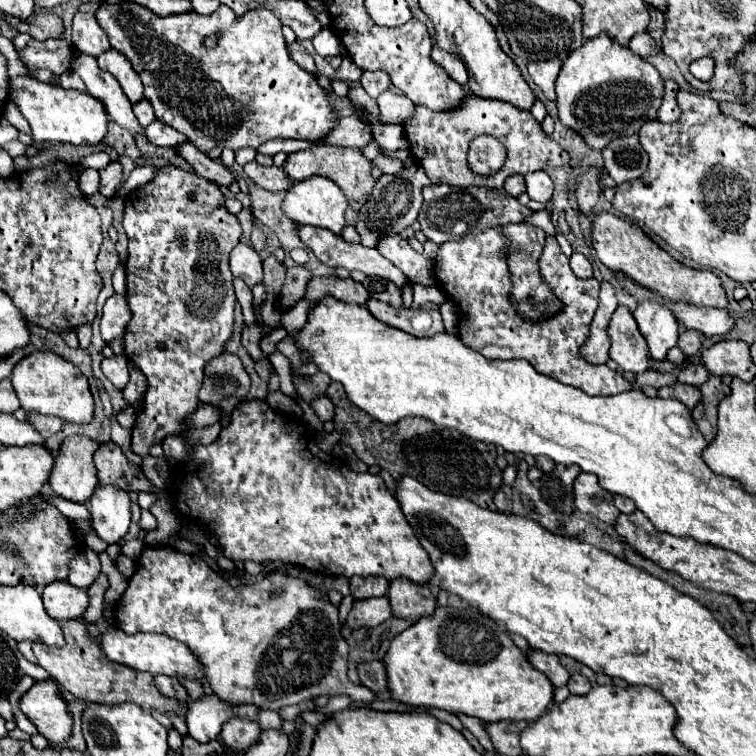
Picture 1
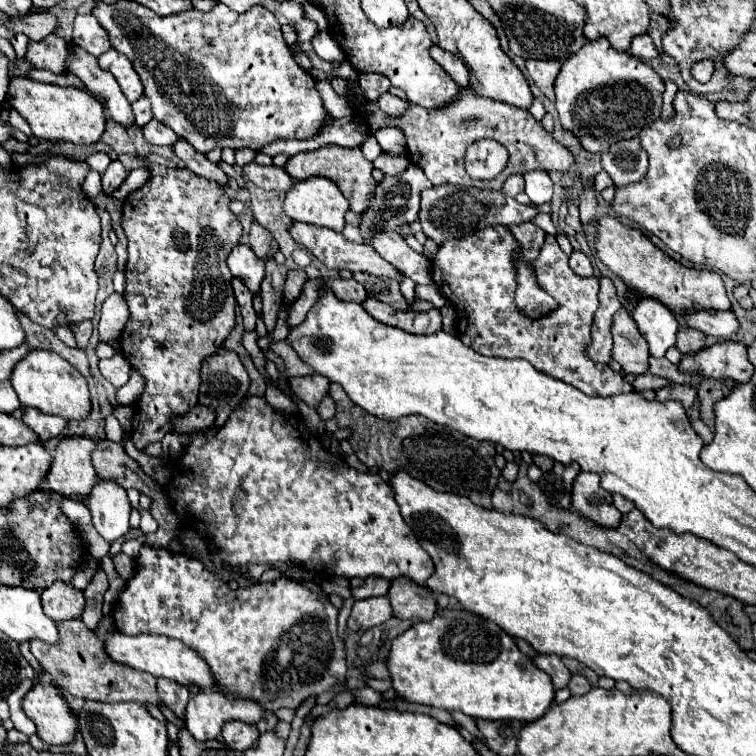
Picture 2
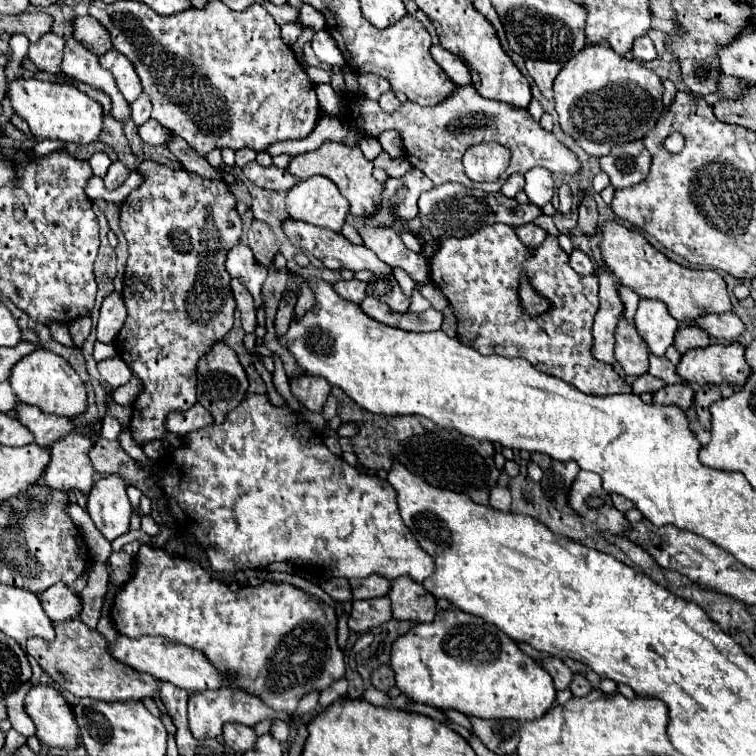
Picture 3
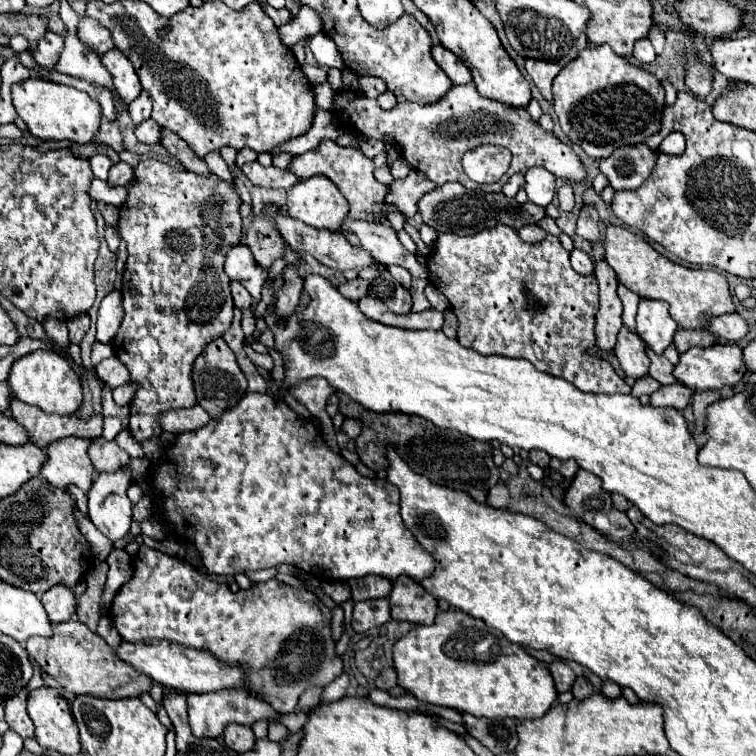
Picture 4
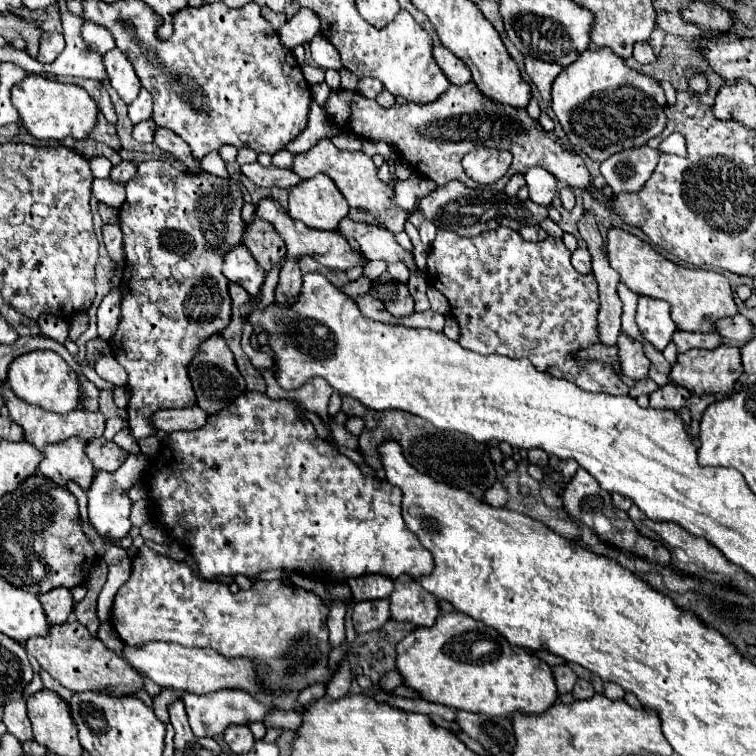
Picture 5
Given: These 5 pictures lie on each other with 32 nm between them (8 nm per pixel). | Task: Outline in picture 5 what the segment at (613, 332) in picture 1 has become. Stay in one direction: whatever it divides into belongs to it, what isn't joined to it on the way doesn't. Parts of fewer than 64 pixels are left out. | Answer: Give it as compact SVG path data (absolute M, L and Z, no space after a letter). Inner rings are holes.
M620 334L618 336L618 360L622 366L624 376L634 378L634 380L642 380L648 376L648 368L650 368L650 360L644 356L642 344L636 338L630 338L628 334Z

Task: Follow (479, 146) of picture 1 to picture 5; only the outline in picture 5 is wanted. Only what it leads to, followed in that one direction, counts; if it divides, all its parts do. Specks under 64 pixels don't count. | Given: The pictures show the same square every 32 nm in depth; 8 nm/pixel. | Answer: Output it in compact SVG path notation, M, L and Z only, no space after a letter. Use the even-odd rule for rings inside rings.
M476 148L462 158L464 172L478 184L496 184L510 168L512 154L504 148Z

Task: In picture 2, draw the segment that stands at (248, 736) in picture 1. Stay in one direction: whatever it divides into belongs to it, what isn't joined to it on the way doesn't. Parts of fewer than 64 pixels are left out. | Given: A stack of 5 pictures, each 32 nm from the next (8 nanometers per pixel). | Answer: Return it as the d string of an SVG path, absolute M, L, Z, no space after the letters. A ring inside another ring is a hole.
M232 720L222 726L222 738L232 750L244 752L244 750L252 748L252 744L258 740L258 736L260 736L260 732L258 732L256 724Z

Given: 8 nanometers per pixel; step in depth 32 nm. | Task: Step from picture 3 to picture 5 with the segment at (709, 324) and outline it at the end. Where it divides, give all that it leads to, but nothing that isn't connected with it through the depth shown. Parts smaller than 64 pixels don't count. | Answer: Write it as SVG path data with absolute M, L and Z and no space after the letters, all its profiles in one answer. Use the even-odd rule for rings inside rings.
M742 314L730 316L730 318L720 318L716 320L716 332L726 340L734 344L742 344L750 340L752 334L752 324L746 320Z

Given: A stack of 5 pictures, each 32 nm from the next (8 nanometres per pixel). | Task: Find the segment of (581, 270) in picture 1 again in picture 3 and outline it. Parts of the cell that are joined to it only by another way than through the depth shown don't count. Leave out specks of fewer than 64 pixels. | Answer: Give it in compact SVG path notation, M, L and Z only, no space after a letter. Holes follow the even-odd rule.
M574 250L570 254L570 266L574 268L574 272L578 272L580 276L590 276L594 274L594 266L590 262L590 258L582 252L582 250Z

